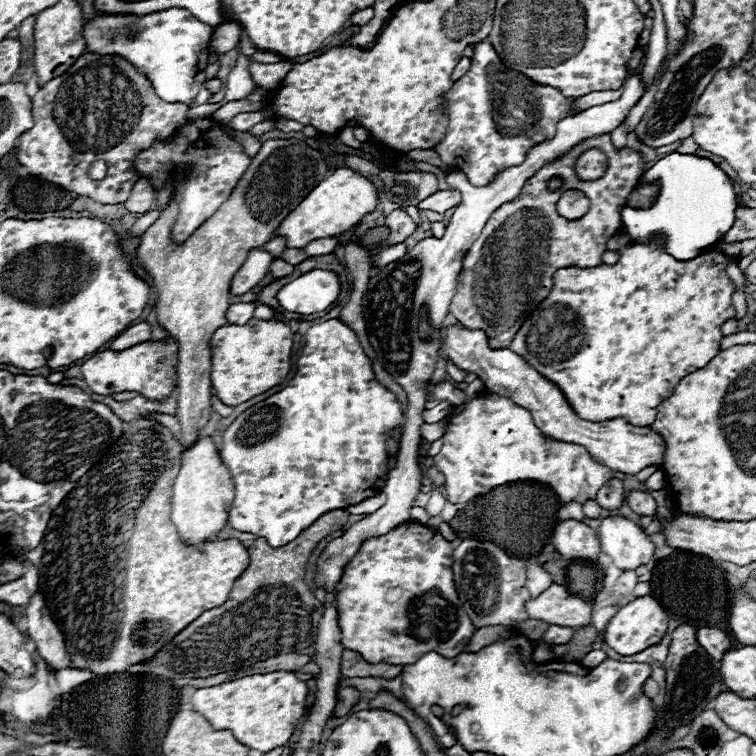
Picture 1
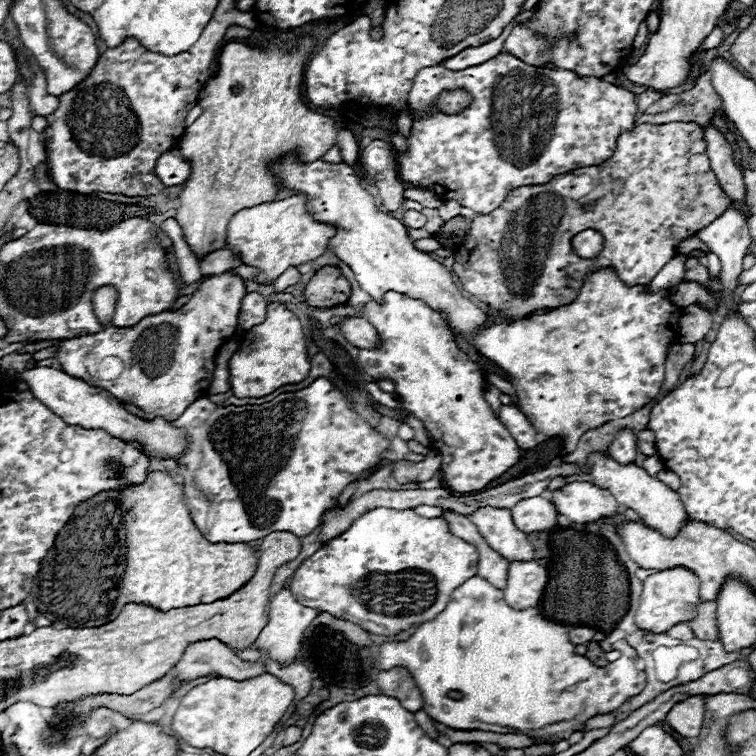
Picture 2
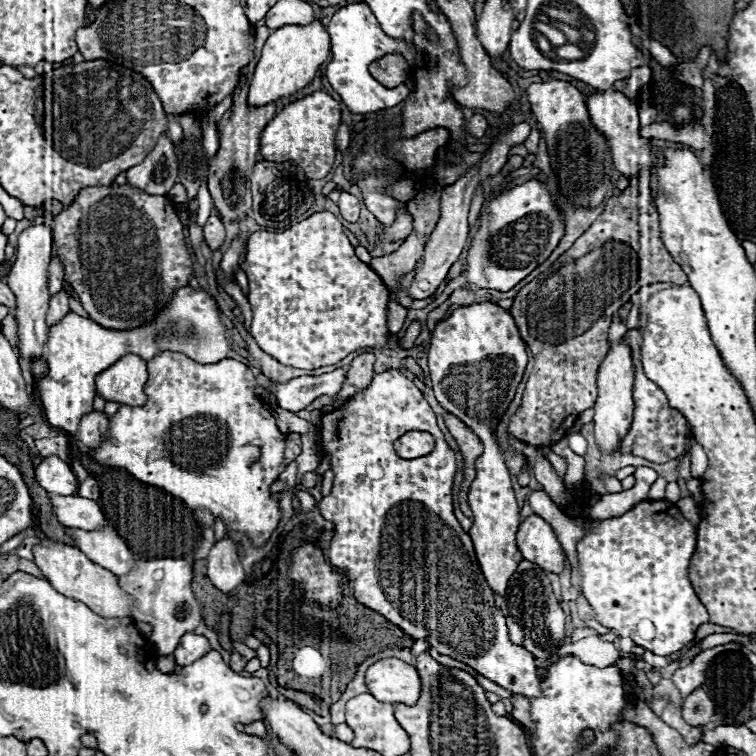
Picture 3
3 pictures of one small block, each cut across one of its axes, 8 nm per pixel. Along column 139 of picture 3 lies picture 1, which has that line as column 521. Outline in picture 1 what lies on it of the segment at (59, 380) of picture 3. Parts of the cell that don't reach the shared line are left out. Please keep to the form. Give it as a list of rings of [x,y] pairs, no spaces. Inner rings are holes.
[[[630,244],[626,250],[622,250],[622,258],[614,266],[602,264],[596,268],[578,268],[578,266],[560,268],[554,274],[554,286],[552,286],[548,298],[530,314],[530,318],[522,324],[522,328],[518,330],[518,334],[514,336],[514,340],[508,348],[514,350],[516,354],[524,356],[544,378],[554,382],[566,396],[572,410],[582,420],[604,422],[604,420],[612,420],[612,418],[624,418],[632,426],[650,426],[656,418],[658,404],[674,392],[678,382],[686,374],[692,374],[694,370],[704,368],[714,358],[714,354],[720,352],[720,348],[718,348],[720,336],[722,336],[720,326],[724,324],[724,320],[734,318],[734,314],[736,314],[734,306],[732,306],[732,294],[734,294],[734,284],[730,282],[730,278],[726,274],[726,258],[720,252],[714,252],[714,258],[676,260],[674,256],[660,250],[660,244]]]

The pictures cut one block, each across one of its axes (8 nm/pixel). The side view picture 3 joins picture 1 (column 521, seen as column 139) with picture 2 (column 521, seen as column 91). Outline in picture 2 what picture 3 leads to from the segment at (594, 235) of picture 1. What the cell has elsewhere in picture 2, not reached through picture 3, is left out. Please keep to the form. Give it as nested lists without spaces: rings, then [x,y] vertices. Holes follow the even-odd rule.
[[[694,122],[636,126],[630,132],[620,134],[616,152],[610,160],[600,166],[590,166],[586,174],[592,176],[594,188],[588,196],[584,196],[584,200],[570,200],[566,204],[566,198],[552,192],[550,182],[520,186],[508,194],[506,202],[498,210],[478,214],[474,218],[468,240],[462,244],[464,250],[454,254],[454,270],[470,294],[500,312],[500,316],[490,316],[492,322],[502,322],[508,316],[514,320],[526,318],[534,310],[574,302],[584,284],[584,276],[600,268],[612,268],[626,286],[648,284],[662,270],[662,266],[676,256],[682,240],[694,236],[702,230],[702,226],[708,226],[730,204],[730,198],[710,168],[704,130]],[[588,228],[594,228],[604,236],[604,250],[594,260],[580,258],[572,248],[572,238]],[[464,252],[468,258],[462,256]]]

